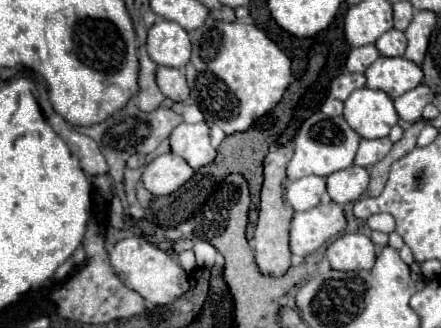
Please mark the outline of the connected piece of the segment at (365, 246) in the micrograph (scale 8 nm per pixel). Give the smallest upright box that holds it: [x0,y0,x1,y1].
[326,234,376,270]

